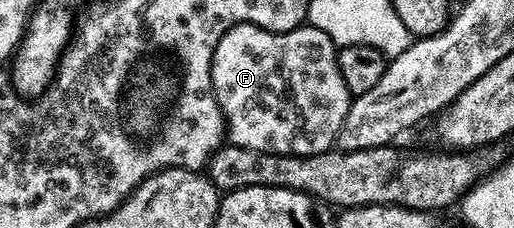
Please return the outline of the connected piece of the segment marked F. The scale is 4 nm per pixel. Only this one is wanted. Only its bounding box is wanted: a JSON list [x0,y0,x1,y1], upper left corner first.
[212,23,352,156]

